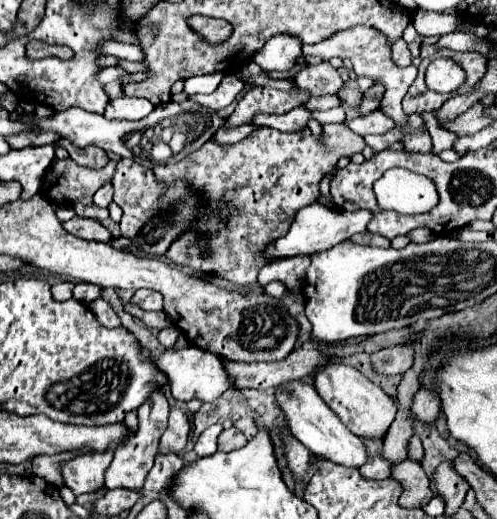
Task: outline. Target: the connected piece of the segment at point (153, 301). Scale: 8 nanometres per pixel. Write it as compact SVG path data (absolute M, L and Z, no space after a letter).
M137 290L131 298L133 306L139 306L143 310L161 310L163 308L163 296L155 290Z

